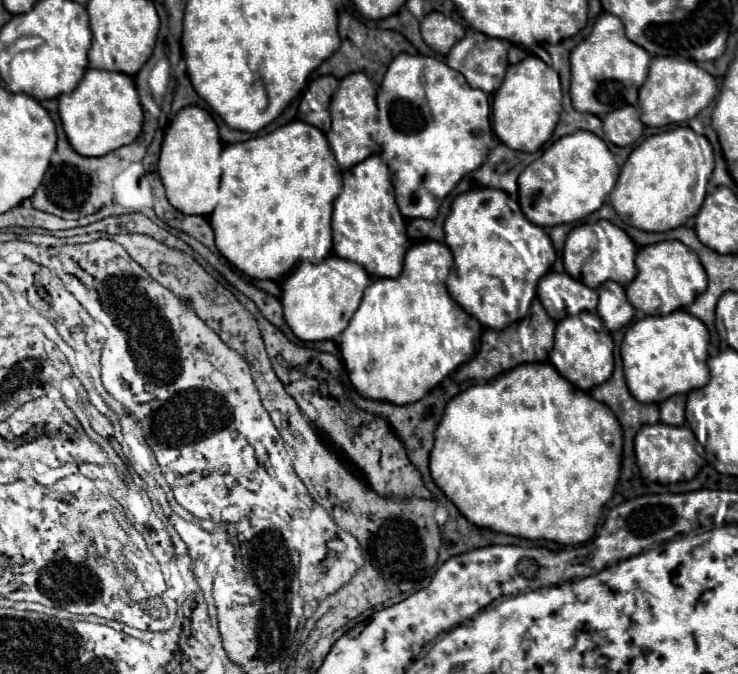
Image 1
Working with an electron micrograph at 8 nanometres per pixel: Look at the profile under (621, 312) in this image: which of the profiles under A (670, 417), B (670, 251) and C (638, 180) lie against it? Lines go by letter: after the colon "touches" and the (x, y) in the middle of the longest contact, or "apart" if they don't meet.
A: apart
B: touches (628, 299)
C: apart

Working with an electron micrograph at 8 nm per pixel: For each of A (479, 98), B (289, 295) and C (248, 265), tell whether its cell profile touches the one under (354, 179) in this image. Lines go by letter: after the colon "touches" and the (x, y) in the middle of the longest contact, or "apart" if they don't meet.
A: touches (394, 190)
B: touches (358, 264)
C: touches (332, 213)

